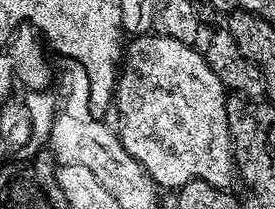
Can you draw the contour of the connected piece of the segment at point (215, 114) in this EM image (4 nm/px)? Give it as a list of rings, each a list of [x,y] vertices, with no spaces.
[[[151,32],[129,39],[120,66],[118,84],[114,88],[113,109],[118,110],[116,133],[122,139],[127,155],[146,169],[154,185],[177,188],[199,178],[221,190],[236,182],[234,143],[230,141],[226,100],[228,91],[212,72],[201,49],[180,44],[168,36]]]

